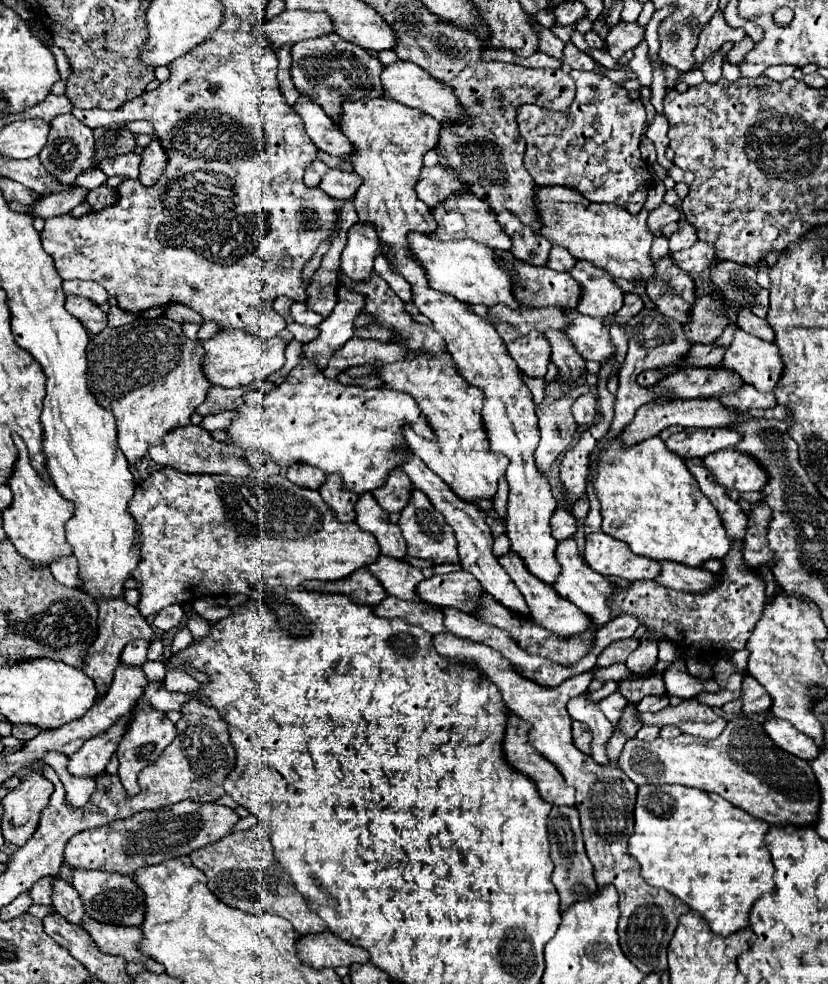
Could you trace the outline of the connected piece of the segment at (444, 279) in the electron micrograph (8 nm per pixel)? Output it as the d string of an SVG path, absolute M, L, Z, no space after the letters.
M418 232L408 234L410 254L414 260L424 268L428 284L444 294L456 296L462 302L470 304L506 304L510 308L518 308L520 304L512 296L512 274L504 272L492 256L492 250L484 244L474 240L460 240L460 242L438 242Z

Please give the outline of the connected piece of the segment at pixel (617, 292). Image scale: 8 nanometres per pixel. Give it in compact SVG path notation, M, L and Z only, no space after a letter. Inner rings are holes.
M578 260L570 270L570 276L582 288L576 306L578 312L592 318L604 318L608 314L616 314L622 308L624 292L606 272L598 272L598 268L586 260Z

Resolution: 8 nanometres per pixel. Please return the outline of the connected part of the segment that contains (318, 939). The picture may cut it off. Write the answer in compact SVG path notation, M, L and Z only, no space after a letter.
M330 930L300 936L296 942L298 958L312 968L338 968L352 966L356 962L368 962L368 952L360 946L352 946Z

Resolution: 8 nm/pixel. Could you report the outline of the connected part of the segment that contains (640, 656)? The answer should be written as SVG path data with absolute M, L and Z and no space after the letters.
M642 640L640 646L628 656L626 666L630 672L638 674L638 672L648 672L658 660L658 648L656 644L652 644L652 640Z

